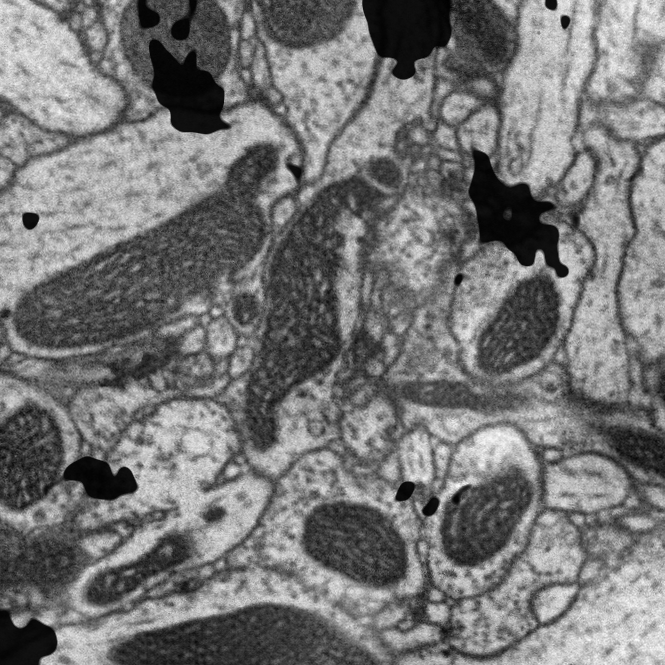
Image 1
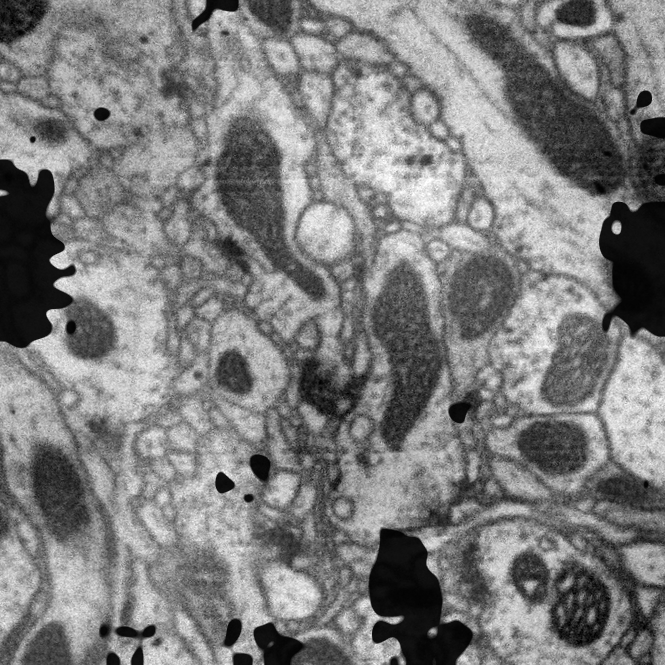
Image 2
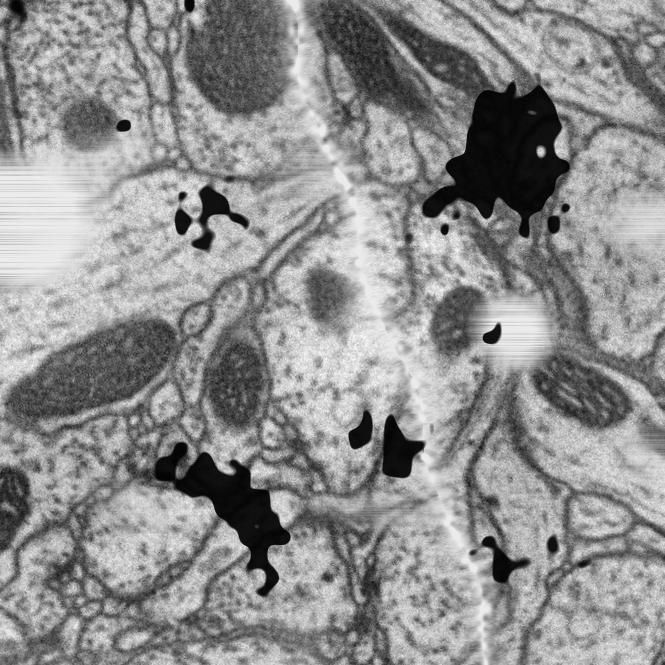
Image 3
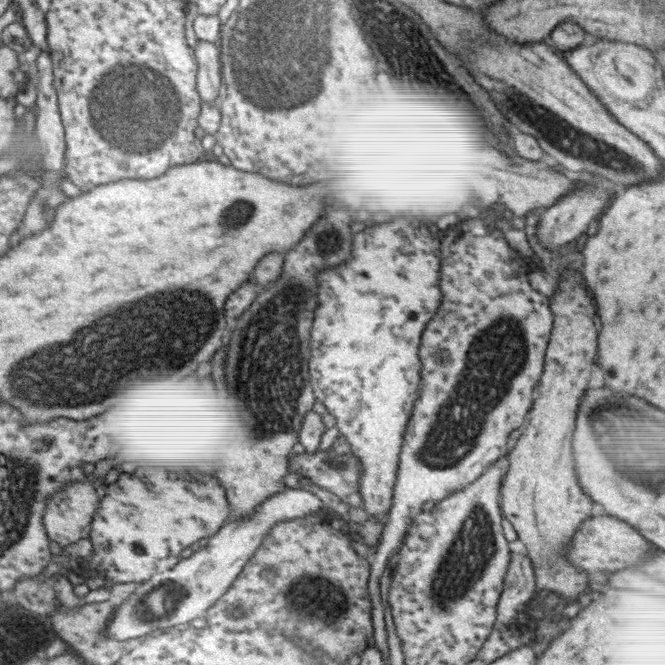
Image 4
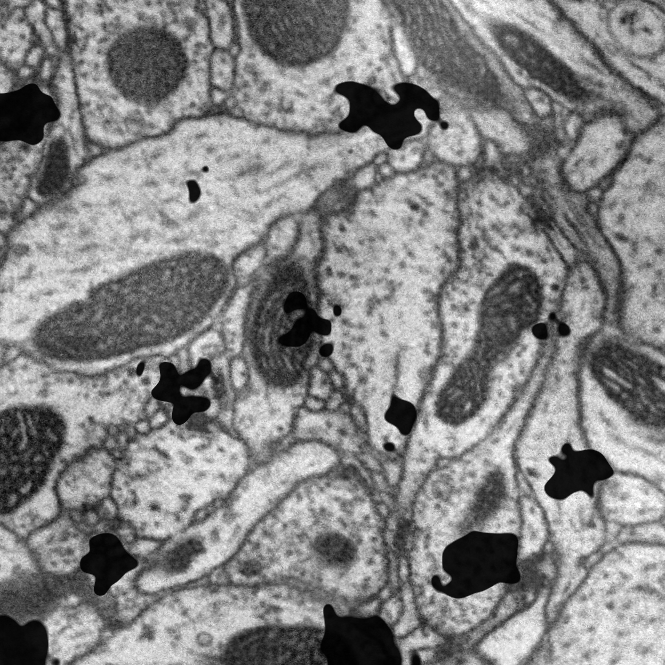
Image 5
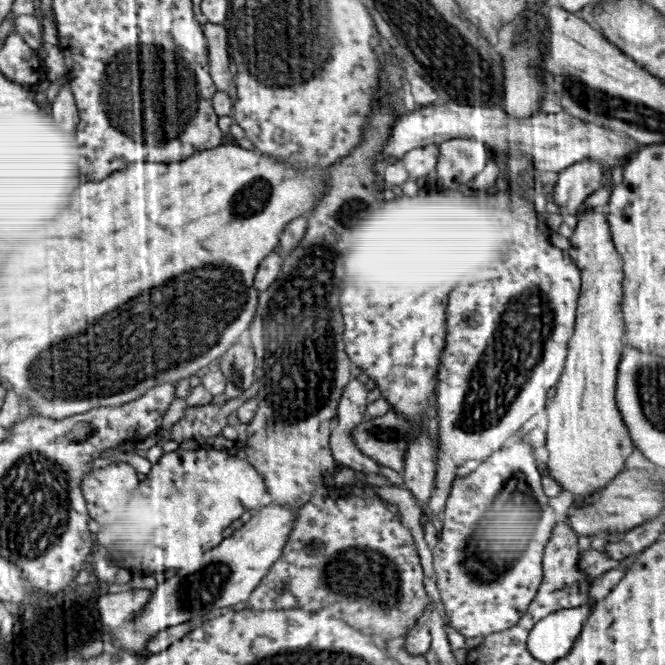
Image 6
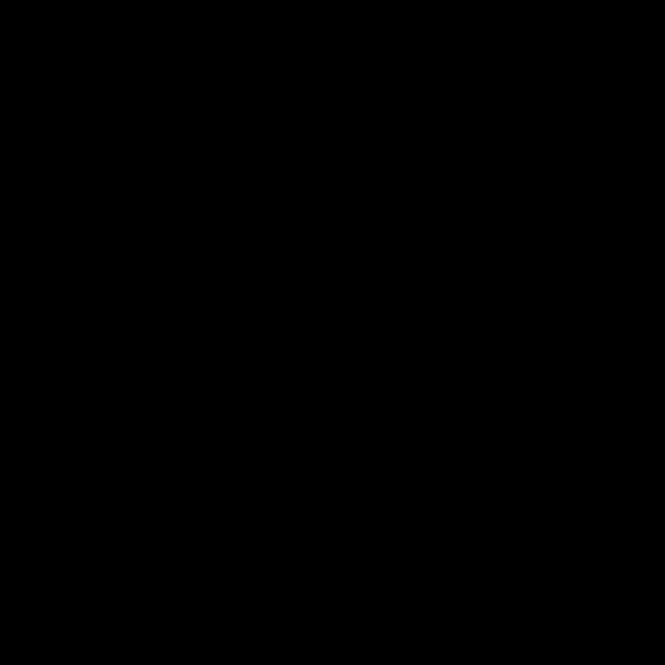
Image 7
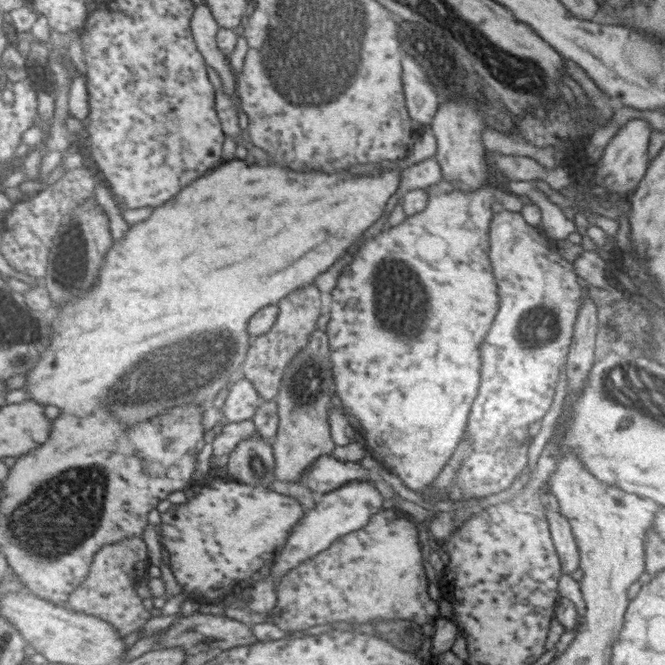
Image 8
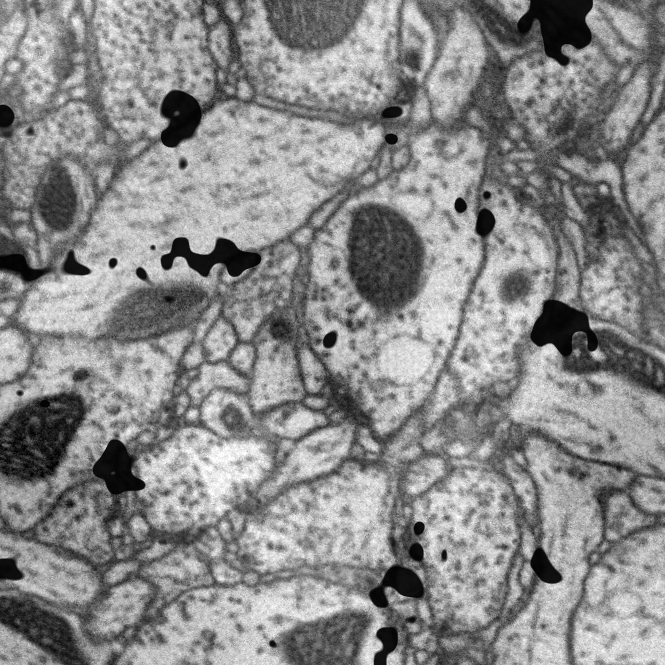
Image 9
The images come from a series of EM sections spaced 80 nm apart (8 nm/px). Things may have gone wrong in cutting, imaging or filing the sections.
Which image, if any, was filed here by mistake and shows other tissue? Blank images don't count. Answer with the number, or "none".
2

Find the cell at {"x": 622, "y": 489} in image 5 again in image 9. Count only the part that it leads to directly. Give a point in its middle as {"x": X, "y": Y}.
{"x": 655, "y": 496}

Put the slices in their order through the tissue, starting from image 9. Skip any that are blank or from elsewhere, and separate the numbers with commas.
9, 8, 3, 5, 4, 6, 1

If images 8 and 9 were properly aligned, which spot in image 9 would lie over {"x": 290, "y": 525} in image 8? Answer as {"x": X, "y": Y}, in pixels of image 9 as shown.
{"x": 256, "y": 470}

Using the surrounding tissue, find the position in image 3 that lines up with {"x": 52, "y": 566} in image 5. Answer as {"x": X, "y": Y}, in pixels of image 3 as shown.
{"x": 18, "y": 631}

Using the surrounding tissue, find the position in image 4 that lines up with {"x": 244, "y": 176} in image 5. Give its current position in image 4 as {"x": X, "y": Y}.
{"x": 233, "y": 219}

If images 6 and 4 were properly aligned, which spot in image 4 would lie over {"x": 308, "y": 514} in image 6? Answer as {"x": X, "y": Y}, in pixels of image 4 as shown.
{"x": 263, "y": 540}

